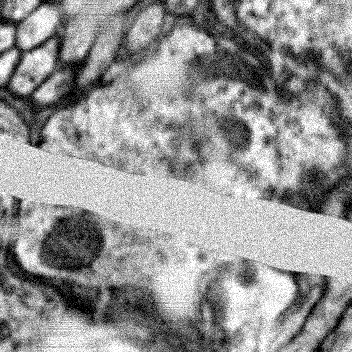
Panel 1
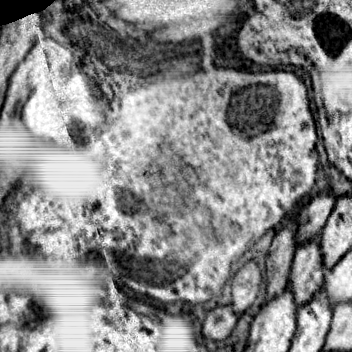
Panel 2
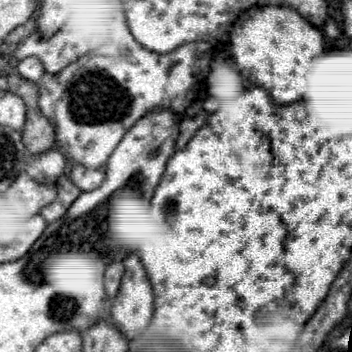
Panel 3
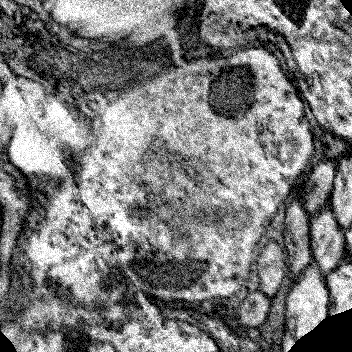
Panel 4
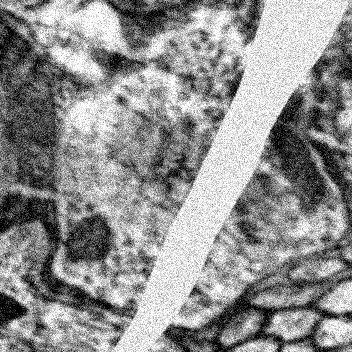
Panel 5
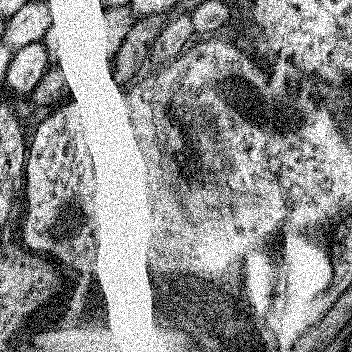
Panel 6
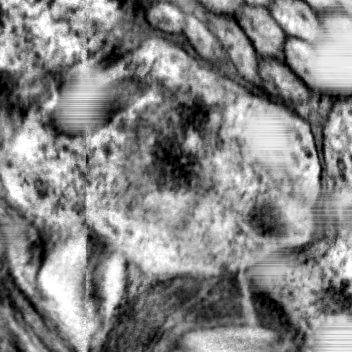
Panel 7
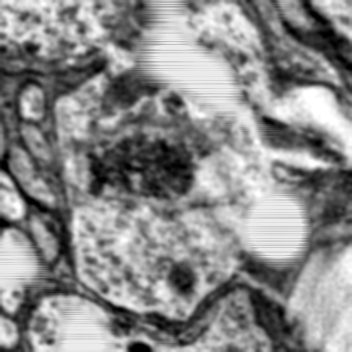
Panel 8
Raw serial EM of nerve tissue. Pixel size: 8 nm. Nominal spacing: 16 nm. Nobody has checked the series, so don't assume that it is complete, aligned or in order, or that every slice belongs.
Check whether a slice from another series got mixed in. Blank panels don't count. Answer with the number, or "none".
3

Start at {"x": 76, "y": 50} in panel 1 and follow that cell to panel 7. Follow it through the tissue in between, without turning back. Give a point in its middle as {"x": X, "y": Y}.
{"x": 268, "y": 39}

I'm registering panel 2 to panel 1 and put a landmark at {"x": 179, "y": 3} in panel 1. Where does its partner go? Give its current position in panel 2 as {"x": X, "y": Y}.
{"x": 222, "y": 317}

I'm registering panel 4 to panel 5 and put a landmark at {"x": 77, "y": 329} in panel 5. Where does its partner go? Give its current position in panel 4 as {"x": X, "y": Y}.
{"x": 322, "y": 69}

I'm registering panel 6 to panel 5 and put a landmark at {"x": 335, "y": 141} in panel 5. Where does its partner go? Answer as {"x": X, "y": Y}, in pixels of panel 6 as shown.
{"x": 284, "y": 63}

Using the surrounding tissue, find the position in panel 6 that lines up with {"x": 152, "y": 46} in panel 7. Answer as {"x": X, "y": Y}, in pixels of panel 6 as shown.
{"x": 223, "y": 43}

